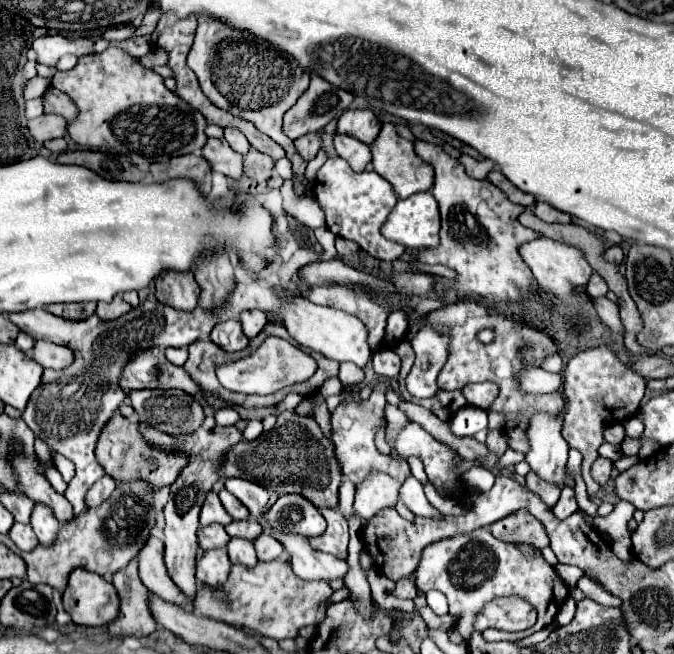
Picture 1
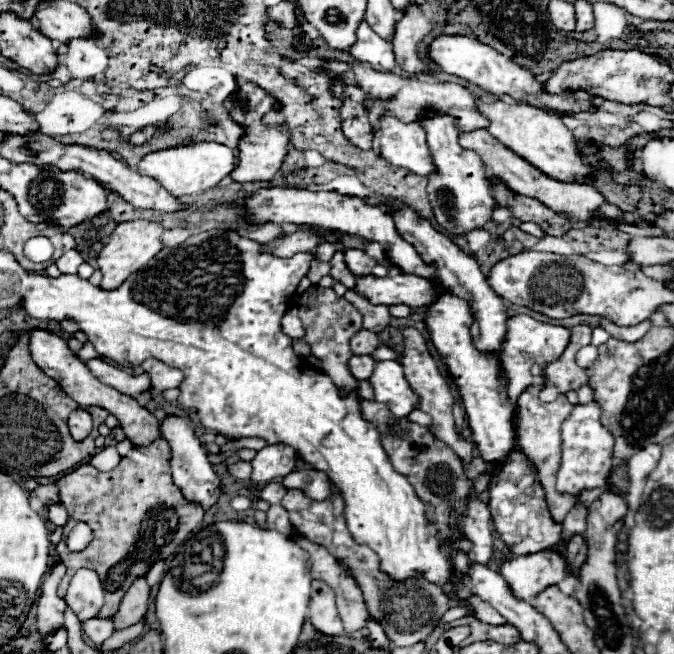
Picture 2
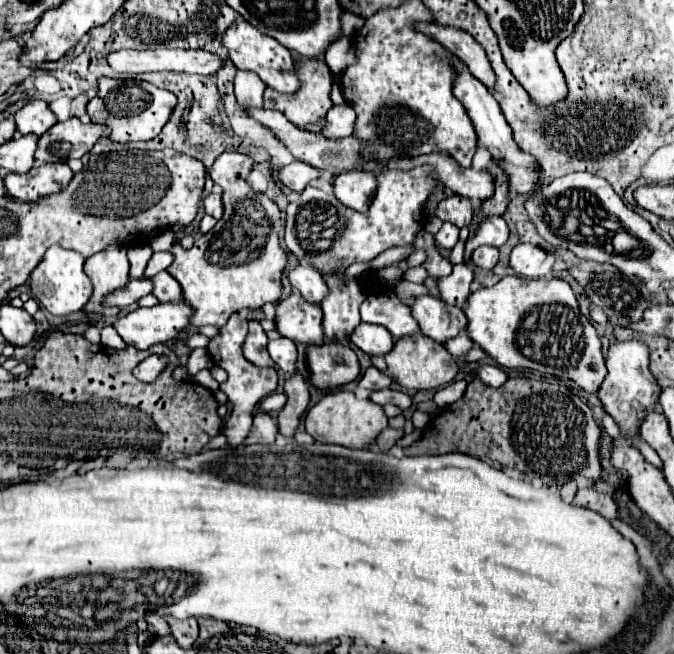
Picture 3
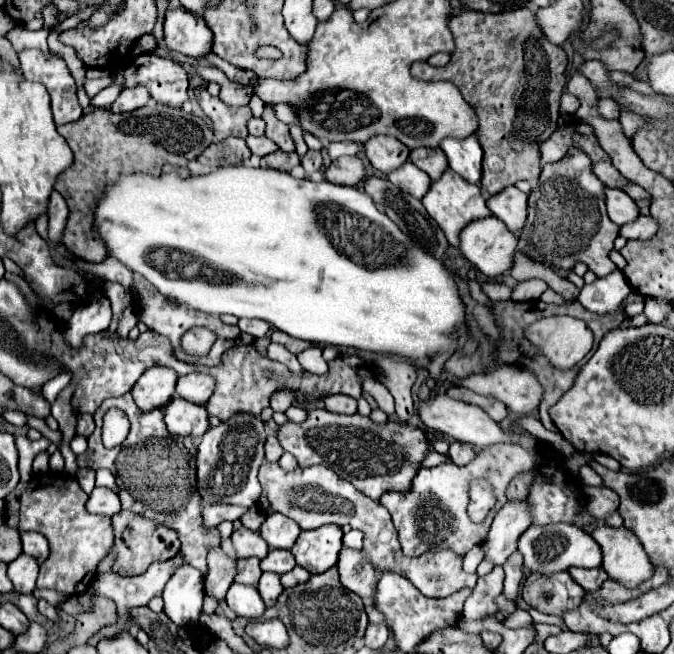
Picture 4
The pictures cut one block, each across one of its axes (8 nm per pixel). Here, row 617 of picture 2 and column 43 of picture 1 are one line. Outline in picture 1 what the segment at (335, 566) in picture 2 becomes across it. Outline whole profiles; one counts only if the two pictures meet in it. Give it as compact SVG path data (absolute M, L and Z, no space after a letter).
M38 340L30 352L30 356L44 368L54 368L54 370L60 370L64 368L66 364L70 364L72 358L72 352L66 348L66 346L58 346L58 344L52 344L52 342L46 342L46 340Z

